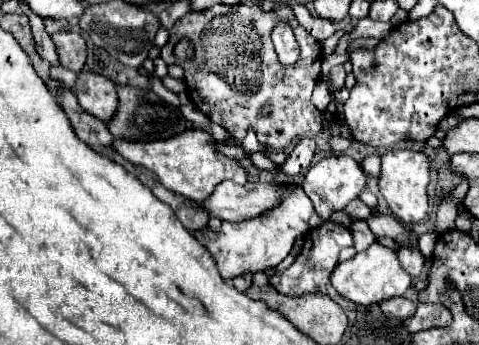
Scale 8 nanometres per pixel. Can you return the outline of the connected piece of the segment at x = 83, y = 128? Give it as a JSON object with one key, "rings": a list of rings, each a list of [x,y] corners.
{"rings":[[[62,87],[62,89],[60,89],[58,101],[60,101],[64,113],[68,115],[70,123],[72,123],[72,127],[74,127],[74,133],[76,133],[86,145],[90,145],[96,153],[106,155],[106,157],[110,157],[112,161],[126,165],[126,169],[130,169],[136,177],[140,177],[140,175],[144,173],[144,169],[126,163],[126,161],[110,147],[110,143],[112,143],[110,139],[112,139],[112,137],[110,137],[110,131],[106,129],[106,125],[104,125],[100,119],[96,119],[96,117],[92,117],[90,113],[86,113],[86,111],[78,105],[76,95],[74,95],[68,87]]]}

